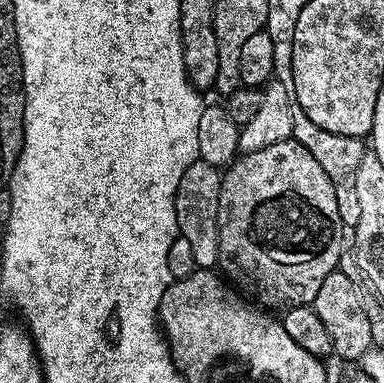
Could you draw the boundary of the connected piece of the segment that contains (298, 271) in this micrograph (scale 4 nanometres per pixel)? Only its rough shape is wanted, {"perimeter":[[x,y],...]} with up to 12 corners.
{"perimeter":[[299,141],[222,173],[217,268],[267,310],[313,306],[344,222]]}

